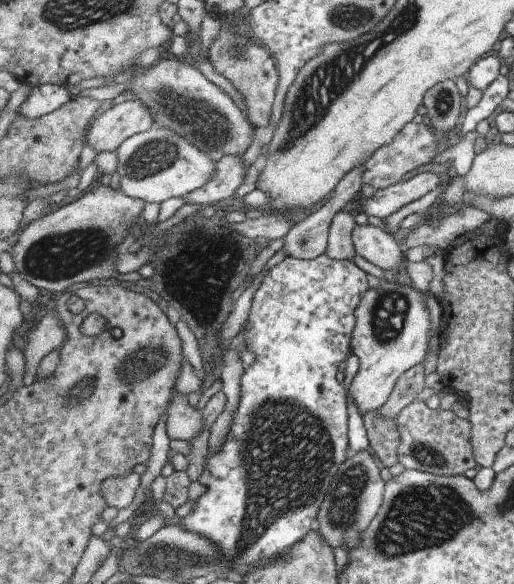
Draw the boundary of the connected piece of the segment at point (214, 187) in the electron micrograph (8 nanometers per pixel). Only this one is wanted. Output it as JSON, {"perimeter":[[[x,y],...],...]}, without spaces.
{"perimeter":[[[229,155],[221,161],[219,173],[207,183],[205,187],[189,193],[184,197],[188,203],[199,203],[199,205],[213,205],[223,199],[235,197],[237,189],[243,185],[249,168],[245,167],[243,155]]]}

